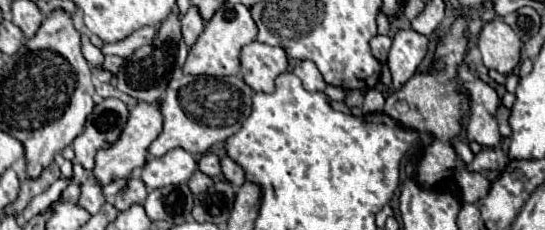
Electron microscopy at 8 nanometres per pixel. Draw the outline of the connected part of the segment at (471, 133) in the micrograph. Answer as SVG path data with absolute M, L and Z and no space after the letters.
M482 80L466 82L464 90L470 96L470 112L468 112L468 138L482 146L498 146L502 136L496 124L496 108L500 104L496 90Z

